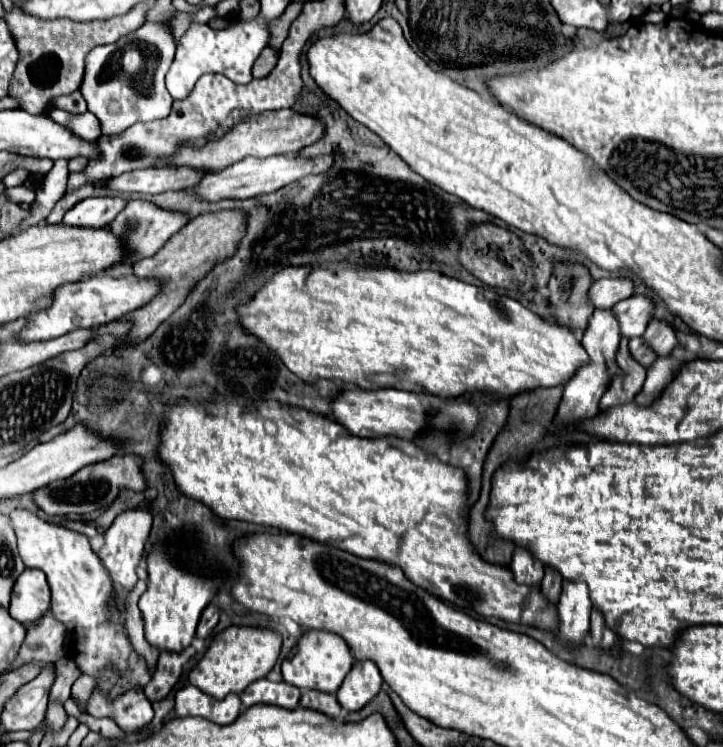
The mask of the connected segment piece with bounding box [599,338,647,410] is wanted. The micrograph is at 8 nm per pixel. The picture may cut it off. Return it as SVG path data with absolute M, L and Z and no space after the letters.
M621 338L621 346L619 346L619 354L617 354L619 374L613 378L611 386L607 388L607 394L601 398L601 404L599 404L601 410L629 402L643 388L647 370L631 358L631 354L627 350L627 342L629 342L627 338Z

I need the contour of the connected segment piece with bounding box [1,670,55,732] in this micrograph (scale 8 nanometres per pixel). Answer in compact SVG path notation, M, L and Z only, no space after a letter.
M53 670L41 672L31 682L23 684L7 702L1 712L1 726L9 730L33 730L41 724L47 712L49 688L55 680Z

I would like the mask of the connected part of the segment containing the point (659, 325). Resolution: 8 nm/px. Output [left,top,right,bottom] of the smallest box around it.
[643,320,677,356]

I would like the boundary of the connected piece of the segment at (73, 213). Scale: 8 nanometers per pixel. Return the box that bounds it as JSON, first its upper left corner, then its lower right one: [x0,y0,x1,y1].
[63,198,125,228]

